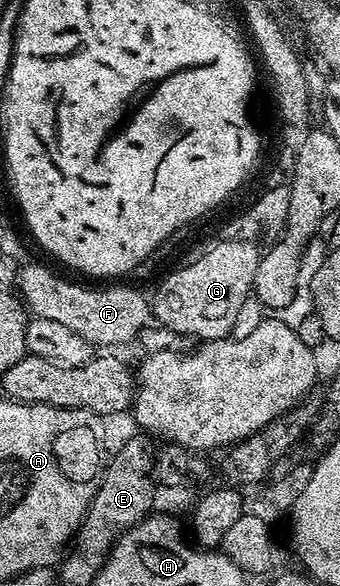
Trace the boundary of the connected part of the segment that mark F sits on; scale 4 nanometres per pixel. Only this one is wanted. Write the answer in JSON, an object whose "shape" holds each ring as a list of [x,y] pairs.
{"shape":[[[36,263],[26,266],[23,264],[19,268],[16,287],[27,310],[34,317],[50,319],[65,325],[84,340],[98,347],[120,345],[132,340],[152,319],[151,304],[147,296],[144,297],[130,287],[92,289],[68,281]]]}

